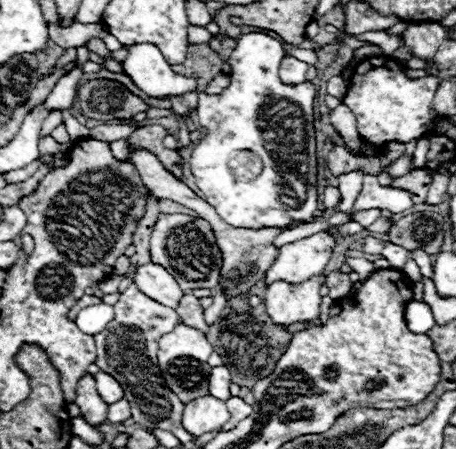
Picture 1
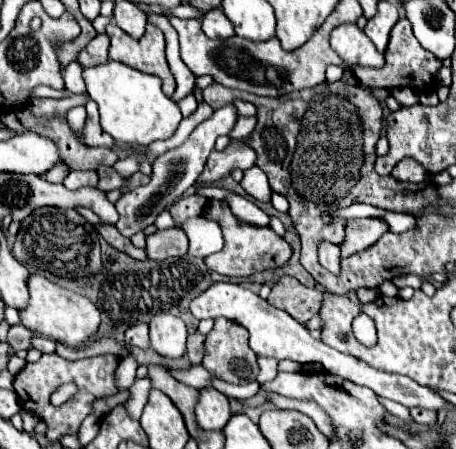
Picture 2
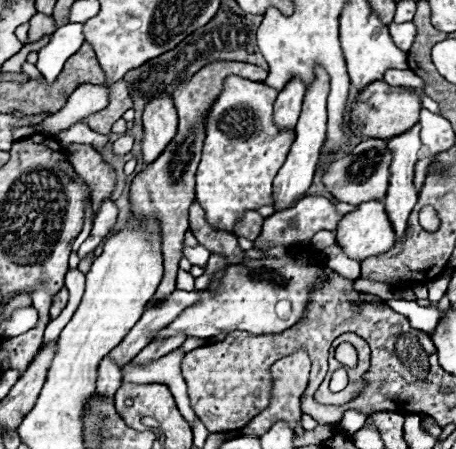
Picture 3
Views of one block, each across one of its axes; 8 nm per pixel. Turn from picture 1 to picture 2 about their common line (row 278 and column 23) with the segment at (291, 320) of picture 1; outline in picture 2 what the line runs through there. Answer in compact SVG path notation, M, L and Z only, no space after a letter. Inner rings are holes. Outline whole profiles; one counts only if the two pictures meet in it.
M30 274L28 280L26 280L26 286L28 286L28 292L30 292L30 300L28 300L28 306L24 310L20 310L20 318L22 318L22 324L26 328L30 328L36 334L46 336L50 340L62 342L64 346L72 346L72 348L76 348L88 336L98 332L100 312L84 296L62 288L62 286L50 282L48 278L40 276L40 274Z

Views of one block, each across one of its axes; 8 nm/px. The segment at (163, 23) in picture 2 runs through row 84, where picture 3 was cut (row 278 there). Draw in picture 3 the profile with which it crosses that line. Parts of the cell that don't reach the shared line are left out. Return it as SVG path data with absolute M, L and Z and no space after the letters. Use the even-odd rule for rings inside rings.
M178 270L176 288L178 290L194 290L194 276L190 272L186 272L186 270Z

